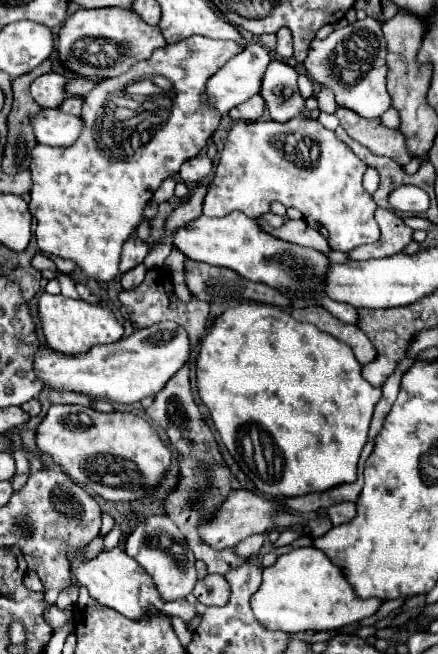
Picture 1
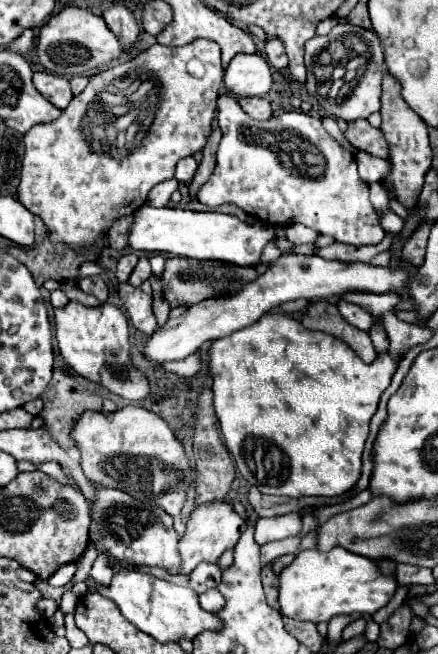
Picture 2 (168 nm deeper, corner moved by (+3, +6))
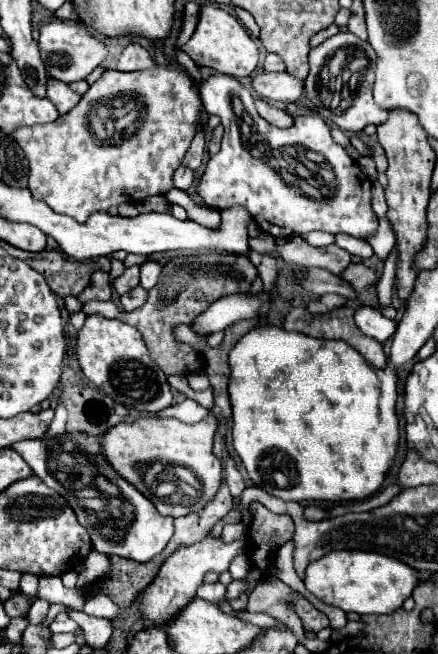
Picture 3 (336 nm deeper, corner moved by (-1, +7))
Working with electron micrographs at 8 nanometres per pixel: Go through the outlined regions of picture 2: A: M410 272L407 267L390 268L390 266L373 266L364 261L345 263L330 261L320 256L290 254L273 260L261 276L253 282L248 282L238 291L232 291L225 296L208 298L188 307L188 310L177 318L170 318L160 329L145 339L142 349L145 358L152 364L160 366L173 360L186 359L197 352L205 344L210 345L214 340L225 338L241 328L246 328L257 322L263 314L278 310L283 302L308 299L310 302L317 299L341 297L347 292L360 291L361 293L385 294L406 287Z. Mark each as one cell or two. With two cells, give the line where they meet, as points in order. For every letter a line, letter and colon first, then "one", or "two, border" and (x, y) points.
A: one

